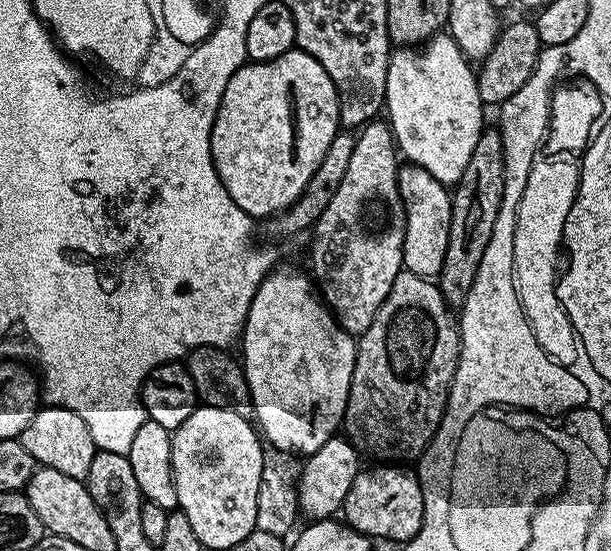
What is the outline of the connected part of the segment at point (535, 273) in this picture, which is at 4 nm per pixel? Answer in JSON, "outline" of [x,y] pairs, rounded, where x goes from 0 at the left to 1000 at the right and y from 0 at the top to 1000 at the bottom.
{"outline":[[[920,274],[920,278],[892,278],[887,276],[869,296],[869,318],[863,318],[863,339],[856,339],[856,361],[849,361],[849,376],[846,377],[846,396],[843,397],[843,477],[840,479],[840,505],[843,506],[843,528],[846,530],[846,541],[849,550],[856,557],[856,568],[864,579],[866,592],[871,597],[879,597],[879,612],[885,612],[885,626],[892,626],[892,633],[899,633],[899,641],[905,641],[905,648],[918,648],[918,655],[943,655],[938,648],[951,648],[944,641],[944,626],[938,626],[938,599],[931,597],[935,579],[928,572],[928,564],[918,554],[918,544],[912,539],[912,505],[915,501],[915,481],[912,488],[912,465],[920,465],[921,439],[925,436],[925,407],[928,405],[928,390],[935,383],[935,376],[941,368],[941,354],[944,352],[944,341],[951,330],[951,294],[946,279],[930,274]]]}

